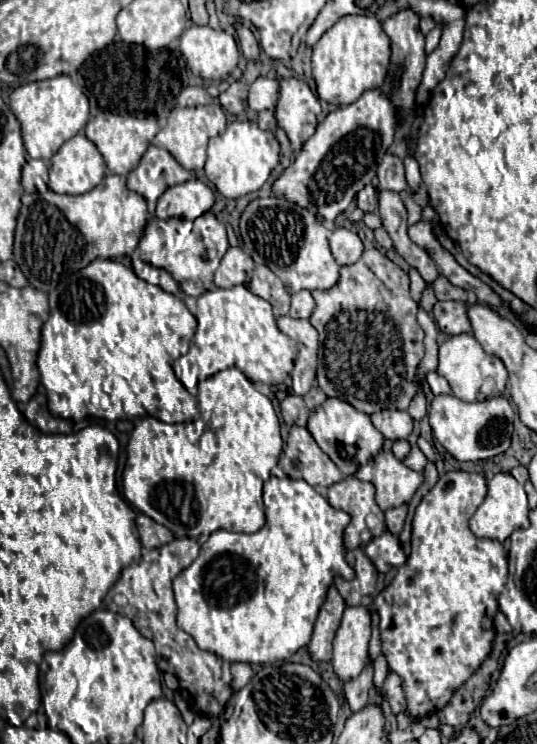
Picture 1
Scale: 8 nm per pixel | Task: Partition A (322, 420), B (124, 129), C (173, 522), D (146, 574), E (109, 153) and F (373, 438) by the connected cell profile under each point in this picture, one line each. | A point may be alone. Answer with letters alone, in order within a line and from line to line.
A F
B E
C
D

